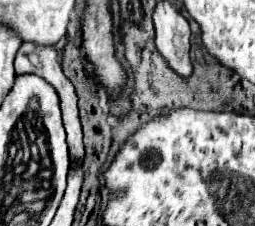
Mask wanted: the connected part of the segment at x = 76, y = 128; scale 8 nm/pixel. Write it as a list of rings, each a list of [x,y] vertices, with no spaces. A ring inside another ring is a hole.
[[[22,43],[18,53],[16,53],[16,75],[28,75],[36,73],[48,83],[52,83],[58,99],[60,99],[60,109],[62,109],[62,119],[64,119],[64,129],[68,135],[68,149],[70,149],[70,159],[84,159],[84,143],[82,143],[82,127],[78,119],[78,107],[76,107],[76,93],[72,83],[66,79],[60,67],[60,57],[58,57],[58,47],[56,45],[34,45],[34,43]]]

